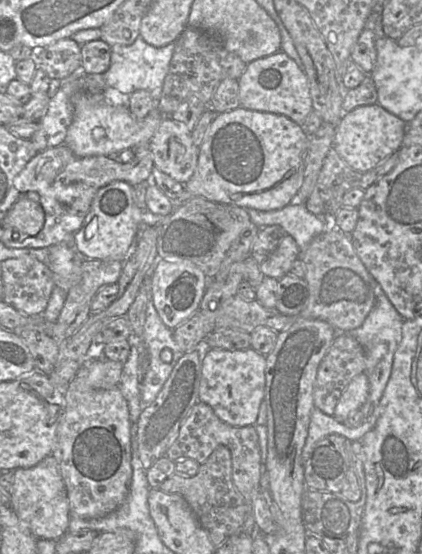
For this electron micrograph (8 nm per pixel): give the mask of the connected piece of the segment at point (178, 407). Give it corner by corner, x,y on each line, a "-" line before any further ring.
197,348
185,352
174,365
155,400
145,406
139,418
131,427
132,452
136,453
147,470
162,456
176,439
180,427
191,409
200,402
199,387
201,380
202,359
204,352

